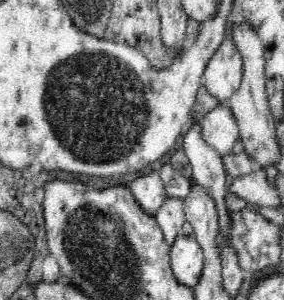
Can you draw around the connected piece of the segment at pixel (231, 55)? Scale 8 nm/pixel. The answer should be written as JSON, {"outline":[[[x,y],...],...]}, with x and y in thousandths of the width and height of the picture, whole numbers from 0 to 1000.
{"outline":[[[810,117],[789,123],[715,243],[715,283],[768,337],[792,343],[838,303],[852,270],[856,187]]]}

